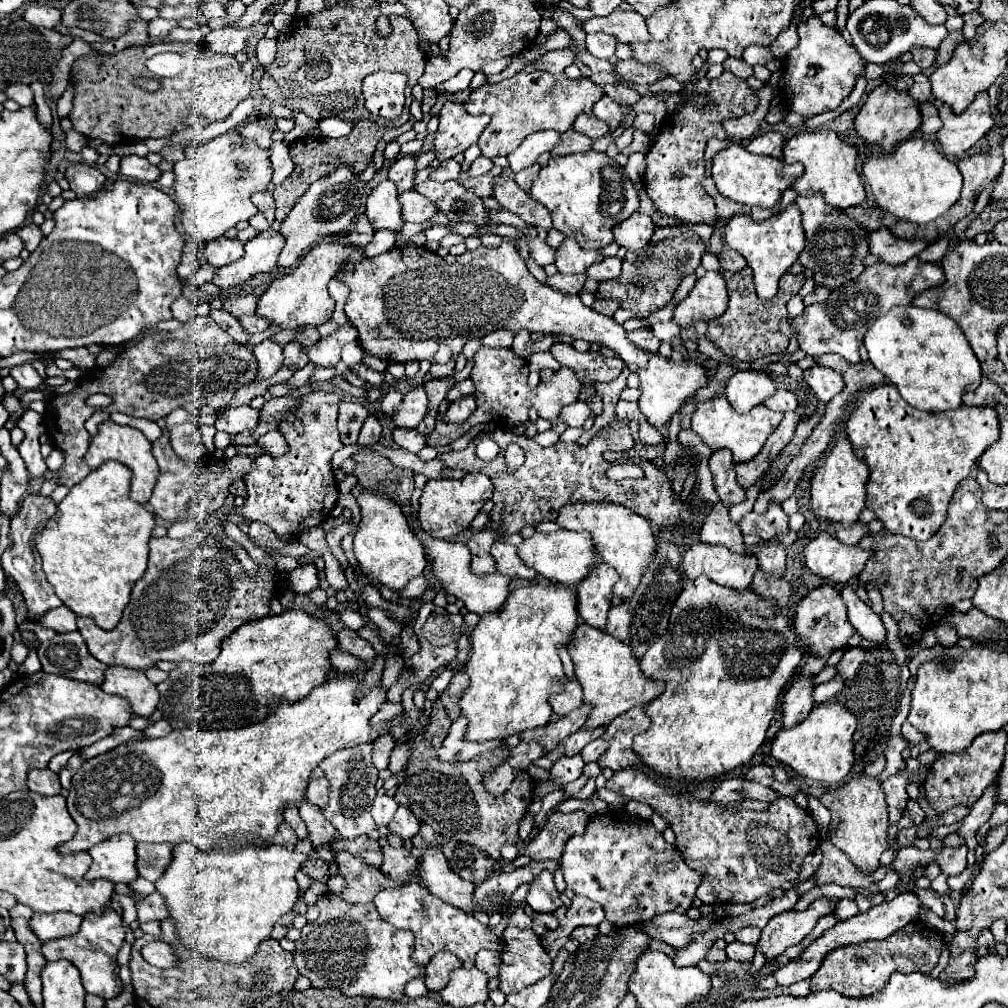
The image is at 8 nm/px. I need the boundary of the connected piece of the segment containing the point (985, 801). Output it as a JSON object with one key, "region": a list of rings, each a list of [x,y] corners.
{"region":[[[992,782],[984,794],[974,802],[972,810],[970,810],[970,816],[962,820],[962,828],[958,830],[958,834],[966,840],[968,844],[968,849],[975,850],[976,846],[979,845],[979,842],[974,838],[976,830],[986,824],[992,816],[992,810],[996,808],[996,782]]]}

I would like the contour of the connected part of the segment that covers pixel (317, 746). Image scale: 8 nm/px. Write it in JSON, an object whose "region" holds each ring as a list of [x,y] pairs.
{"region":[[[334,676],[330,680],[326,680],[324,684],[316,686],[308,698],[304,700],[298,700],[294,704],[286,702],[284,698],[280,698],[278,706],[274,710],[270,710],[268,718],[262,720],[262,722],[256,722],[252,726],[244,726],[244,728],[238,728],[238,730],[196,730],[196,728],[186,728],[186,730],[174,730],[170,732],[168,736],[164,738],[144,738],[144,740],[128,740],[128,744],[122,744],[106,754],[100,754],[96,758],[90,758],[86,760],[80,770],[72,776],[72,788],[68,790],[68,812],[70,816],[74,818],[74,822],[78,824],[78,832],[76,836],[62,844],[60,846],[60,852],[62,854],[74,854],[74,852],[86,852],[90,850],[94,844],[118,834],[118,832],[128,832],[136,842],[170,842],[170,844],[180,844],[180,842],[190,842],[192,846],[196,846],[198,850],[202,852],[208,852],[212,848],[216,848],[224,838],[228,838],[230,834],[236,834],[236,836],[252,836],[252,838],[260,838],[264,842],[270,844],[272,836],[276,834],[276,828],[278,824],[282,824],[282,812],[288,804],[300,804],[300,800],[304,800],[304,794],[306,794],[306,786],[308,786],[308,780],[310,780],[310,774],[314,768],[320,766],[320,762],[324,758],[328,758],[330,754],[338,752],[338,750],[344,750],[344,748],[354,748],[358,744],[364,744],[364,742],[374,742],[376,738],[384,736],[390,732],[392,724],[386,722],[386,724],[378,724],[378,726],[372,726],[370,724],[370,718],[380,710],[380,706],[386,702],[386,690],[382,688],[382,684],[374,686],[370,692],[366,692],[364,696],[358,696],[358,692],[362,692],[362,680],[356,678],[356,676]]]}

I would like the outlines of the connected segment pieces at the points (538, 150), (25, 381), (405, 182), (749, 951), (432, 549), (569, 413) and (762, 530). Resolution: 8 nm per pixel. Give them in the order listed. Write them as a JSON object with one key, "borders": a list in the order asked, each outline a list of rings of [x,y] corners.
{"borders":[[[[552,130],[536,132],[536,134],[528,136],[514,152],[508,154],[512,174],[518,174],[522,168],[536,164],[536,158],[544,152],[550,152],[558,142],[560,142],[560,134],[552,132]]],[[[22,364],[22,366],[14,366],[10,370],[10,376],[18,382],[18,386],[22,390],[36,390],[42,386],[42,378],[40,374],[34,370],[32,364]]],[[[402,156],[398,158],[390,170],[388,170],[388,180],[392,180],[398,188],[398,192],[406,192],[406,190],[412,190],[412,180],[414,180],[414,162],[416,158],[414,156]]],[[[736,940],[726,946],[726,954],[730,960],[736,960],[736,962],[752,962],[756,948],[752,944],[742,944]]],[[[418,530],[416,536],[422,540],[422,544],[424,544],[428,556],[430,556],[432,572],[434,572],[434,576],[440,580],[442,588],[444,588],[448,594],[454,594],[456,598],[460,598],[470,612],[476,612],[476,614],[496,612],[496,610],[504,604],[506,596],[510,594],[510,582],[512,582],[512,578],[508,578],[508,576],[504,576],[504,574],[500,574],[500,572],[484,574],[484,576],[472,574],[472,572],[470,572],[470,550],[468,550],[464,544],[438,540],[438,538],[432,538],[432,536],[424,534],[422,530]]],[[[576,402],[576,404],[570,404],[568,408],[564,408],[564,412],[560,412],[560,416],[556,420],[552,420],[552,424],[564,422],[566,426],[582,426],[588,416],[594,416],[592,410],[588,408],[588,404]]],[[[772,502],[766,514],[746,514],[740,522],[742,534],[756,534],[764,542],[774,540],[778,534],[788,534],[788,514],[780,508],[780,504]]]]}

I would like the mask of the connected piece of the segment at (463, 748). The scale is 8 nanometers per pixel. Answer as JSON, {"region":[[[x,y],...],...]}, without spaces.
{"region":[[[460,716],[458,720],[452,722],[450,732],[444,740],[444,744],[440,746],[438,752],[438,760],[446,760],[446,762],[466,762],[482,752],[494,750],[500,746],[500,740],[488,740],[488,742],[466,742],[464,740],[464,732],[466,732],[466,724],[468,720],[464,716]]]}

